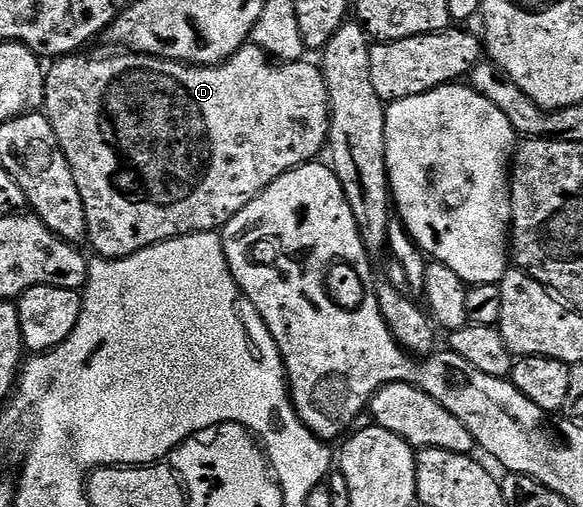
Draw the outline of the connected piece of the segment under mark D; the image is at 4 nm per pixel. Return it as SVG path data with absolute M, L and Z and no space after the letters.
M252 43L243 46L239 52L230 57L228 61L222 61L219 65L182 65L179 61L166 61L160 57L147 57L143 53L133 53L130 51L119 51L116 57L83 57L84 55L68 55L60 57L54 62L55 65L46 70L45 88L41 98L42 112L47 115L47 122L53 127L55 138L59 144L59 150L63 153L71 171L73 179L77 185L77 191L81 197L81 203L85 209L85 219L87 220L87 236L86 240L91 241L91 245L96 249L98 256L103 259L114 259L116 257L128 257L137 251L141 251L150 245L156 245L162 241L171 241L175 237L187 237L191 233L213 233L222 230L229 219L233 219L233 215L237 215L237 211L241 211L241 207L245 207L252 199L255 198L265 187L269 187L269 183L273 183L281 175L285 175L291 169L296 169L298 165L305 165L316 160L315 157L320 152L324 152L327 143L327 119L329 110L327 108L327 88L323 79L323 70L318 64L310 65L307 59L299 61L285 61L282 63L273 63L272 58L262 49Z

